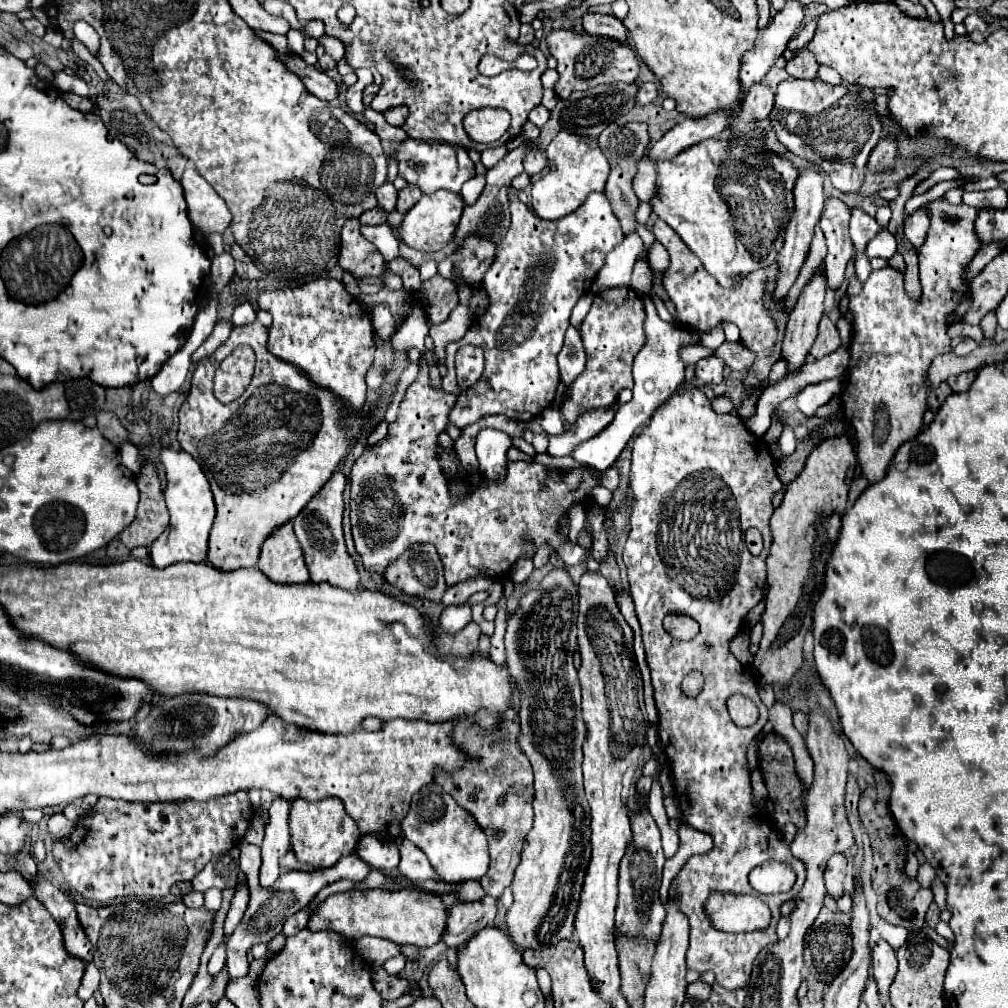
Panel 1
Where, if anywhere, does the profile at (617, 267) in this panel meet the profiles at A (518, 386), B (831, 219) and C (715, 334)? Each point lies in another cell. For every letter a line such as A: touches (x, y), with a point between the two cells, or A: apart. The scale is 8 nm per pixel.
A: touches (604, 262)
B: apart
C: apart

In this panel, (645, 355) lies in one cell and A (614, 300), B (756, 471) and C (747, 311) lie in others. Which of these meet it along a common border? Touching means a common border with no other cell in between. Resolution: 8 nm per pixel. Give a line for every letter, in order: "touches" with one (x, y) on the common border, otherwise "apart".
A: touches (642, 347)
B: touches (658, 407)
C: touches (692, 331)

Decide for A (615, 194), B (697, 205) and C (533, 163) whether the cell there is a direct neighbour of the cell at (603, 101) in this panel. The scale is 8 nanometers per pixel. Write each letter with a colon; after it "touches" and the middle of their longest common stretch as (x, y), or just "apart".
A: touches (607, 126)
B: apart
C: touches (539, 150)

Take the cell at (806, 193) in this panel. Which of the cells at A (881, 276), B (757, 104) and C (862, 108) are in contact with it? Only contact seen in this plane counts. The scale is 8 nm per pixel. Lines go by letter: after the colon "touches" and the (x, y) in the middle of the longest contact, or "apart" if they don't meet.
A: apart
B: apart
C: touches (817, 169)

